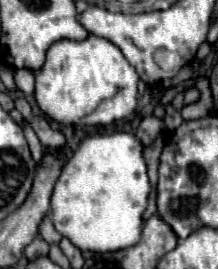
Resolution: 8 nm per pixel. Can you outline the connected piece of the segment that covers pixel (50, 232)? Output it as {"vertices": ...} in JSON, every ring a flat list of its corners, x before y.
{"vertices":[[48,214,42,218,42,222,40,222,40,226,38,226,38,234,40,234,48,244,60,244,60,240,62,240,60,232,56,232,56,228,54,228,54,224,52,224,52,220,50,220]]}

